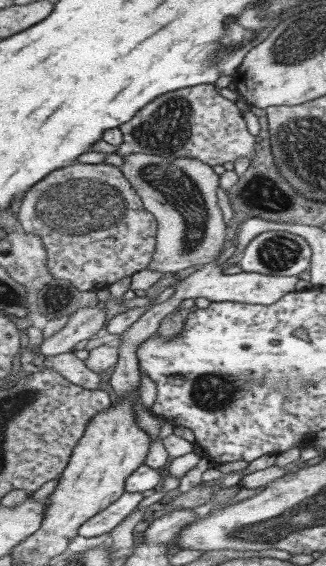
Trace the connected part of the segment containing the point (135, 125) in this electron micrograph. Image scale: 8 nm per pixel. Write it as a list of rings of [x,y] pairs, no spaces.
[[[200,84],[194,87],[177,89],[163,93],[149,101],[144,108],[132,116],[128,123],[119,127],[124,139],[118,146],[117,154],[129,153],[160,154],[162,156],[198,158],[208,165],[224,165],[240,157],[252,158],[255,154],[255,137],[247,131],[243,112],[236,101],[224,98],[215,84]]]

